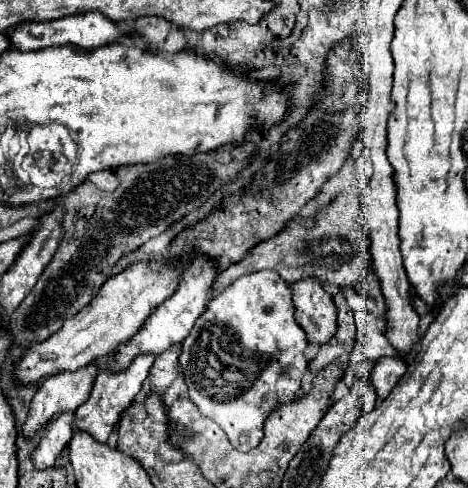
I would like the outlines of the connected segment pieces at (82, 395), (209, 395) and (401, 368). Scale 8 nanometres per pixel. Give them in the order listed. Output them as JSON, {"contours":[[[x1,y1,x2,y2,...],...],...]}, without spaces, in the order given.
{"contours":[[[91,362,89,366,83,366,77,372,65,372,65,374,57,374,53,378,45,378,39,392,31,400,29,416,27,416,27,422,23,424,23,436,31,440,43,426,49,426,57,416,77,410,77,406,81,406,85,402,85,398,89,398,89,390,93,388,95,376,97,376,97,366,93,366,93,362]],[[261,270,237,278,229,288,211,298,205,314,197,318,189,338,183,342,181,370,189,386,189,398,197,404,203,416,211,418,227,434,231,446,239,452,253,450,263,438,263,424,271,410,281,402,291,402,307,372,303,350,307,346,305,332,295,322,291,290,273,270]],[[401,358,379,360,371,372,371,380,377,390,377,396,387,398,391,394,393,386,397,386,399,378,405,374,405,370,407,370,407,364]]]}

